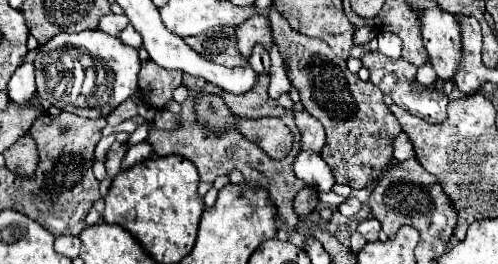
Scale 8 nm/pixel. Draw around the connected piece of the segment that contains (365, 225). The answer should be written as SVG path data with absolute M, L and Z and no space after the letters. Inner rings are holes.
M366 218L366 220L362 220L360 224L358 224L358 232L368 240L368 242L372 242L372 240L378 240L378 232L382 230L382 224L376 220L376 218Z

